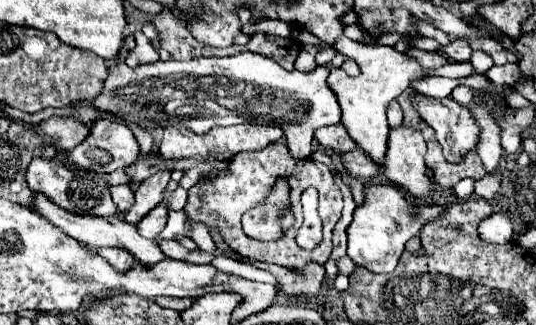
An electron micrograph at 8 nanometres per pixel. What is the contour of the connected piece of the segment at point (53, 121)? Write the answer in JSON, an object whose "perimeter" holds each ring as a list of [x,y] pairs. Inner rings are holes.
{"perimeter":[[[74,117],[44,119],[38,125],[38,129],[48,141],[52,141],[54,145],[58,145],[64,151],[70,151],[78,143],[82,143],[88,137],[88,131],[90,131],[90,127],[86,123],[78,123]]]}

